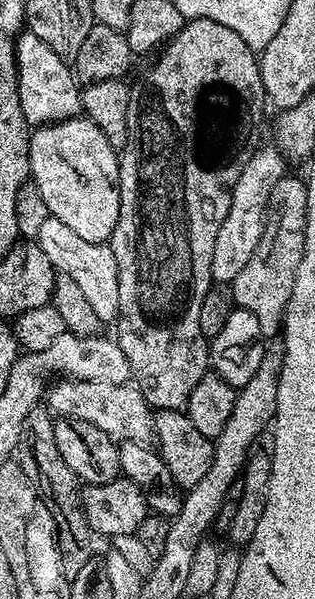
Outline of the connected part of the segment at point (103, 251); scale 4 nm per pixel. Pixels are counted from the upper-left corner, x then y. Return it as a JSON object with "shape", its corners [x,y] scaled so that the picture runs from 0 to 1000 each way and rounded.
{"shape":[[[156,361],[133,371],[111,397],[111,407],[159,431],[181,456],[210,464],[235,464],[235,472],[260,482],[298,524],[311,524],[321,543],[356,544],[381,533],[375,511],[375,437],[362,437],[352,406],[273,404],[222,377]]]}

